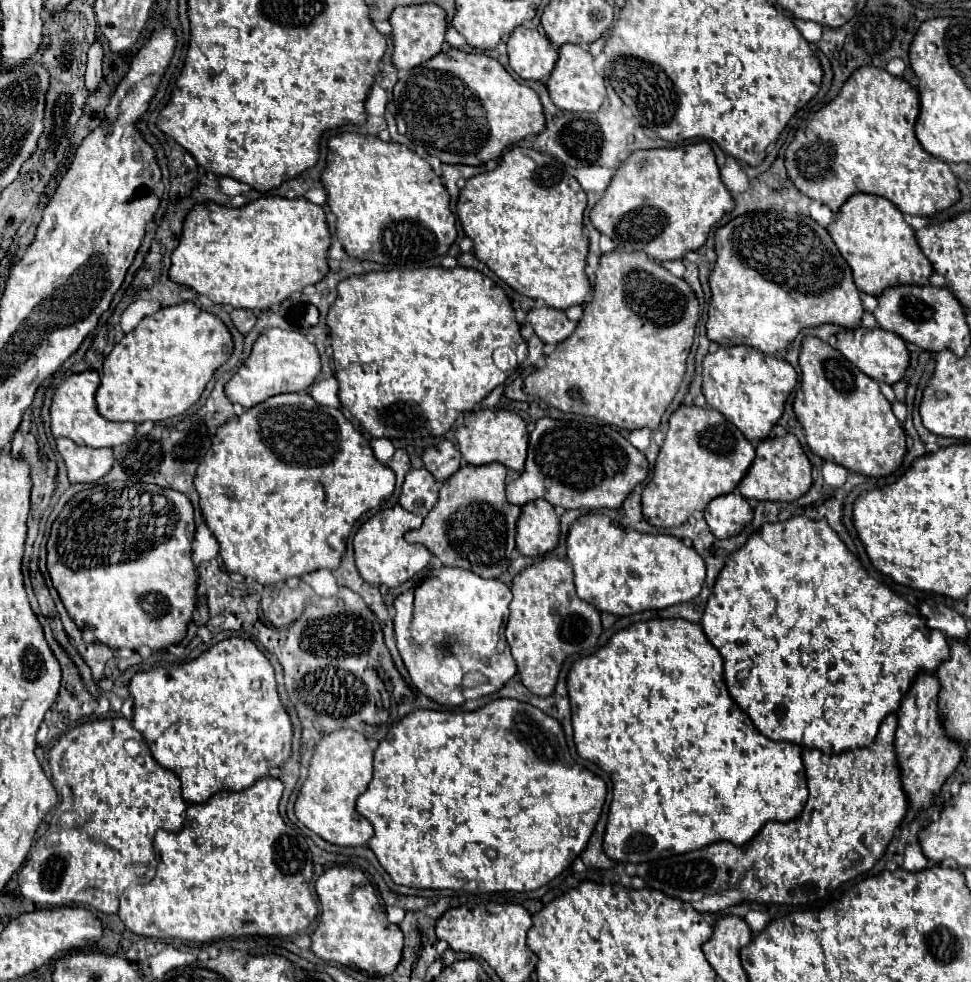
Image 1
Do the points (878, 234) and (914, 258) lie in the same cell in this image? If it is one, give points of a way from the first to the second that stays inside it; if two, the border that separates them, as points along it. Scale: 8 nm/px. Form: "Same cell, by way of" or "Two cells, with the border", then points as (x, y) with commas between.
Same cell, by way of (883, 248), (906, 247)

